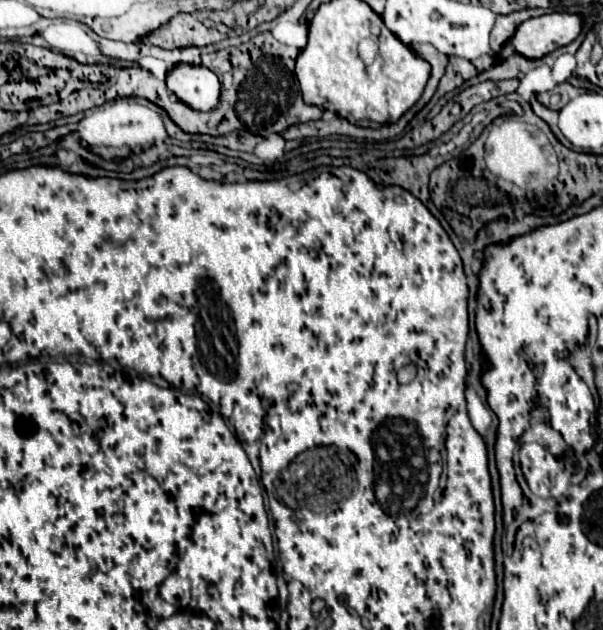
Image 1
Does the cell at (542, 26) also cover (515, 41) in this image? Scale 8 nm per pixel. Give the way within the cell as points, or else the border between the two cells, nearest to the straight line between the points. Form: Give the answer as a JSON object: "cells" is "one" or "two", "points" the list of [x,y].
{"cells":"one","points":[[528,37]]}

